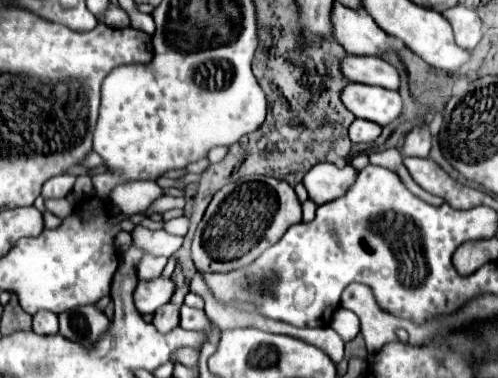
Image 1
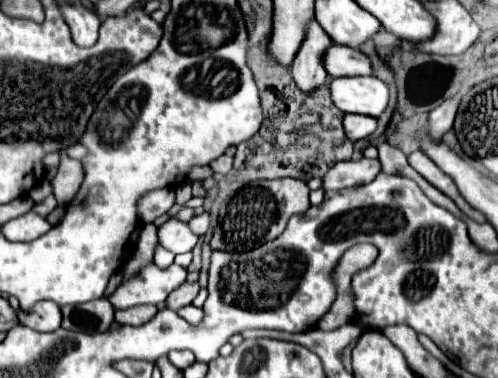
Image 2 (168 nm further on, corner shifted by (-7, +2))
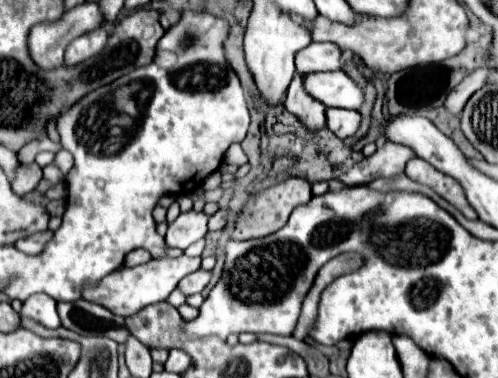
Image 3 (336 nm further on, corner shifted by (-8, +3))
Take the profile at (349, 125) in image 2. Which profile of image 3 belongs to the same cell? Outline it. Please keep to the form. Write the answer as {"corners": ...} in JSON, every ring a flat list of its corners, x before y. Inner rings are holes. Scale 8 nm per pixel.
{"corners":[[328,108,326,124,338,138,354,136,360,128,362,116,356,110,340,110,340,108]]}

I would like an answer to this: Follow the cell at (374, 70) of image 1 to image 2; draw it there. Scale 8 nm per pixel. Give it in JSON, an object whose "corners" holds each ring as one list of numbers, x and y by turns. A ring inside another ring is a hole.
{"corners":[[333,43,327,53,323,53,323,67,331,77,371,75,369,59,359,49,351,49,337,43]]}

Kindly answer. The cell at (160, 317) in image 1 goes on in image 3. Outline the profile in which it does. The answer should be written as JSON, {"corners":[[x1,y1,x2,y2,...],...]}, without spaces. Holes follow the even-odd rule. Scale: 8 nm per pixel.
{"corners":[[196,270,192,274,188,274,186,278,180,280,178,284,178,290,184,294,184,296,190,296,190,294,196,294,196,292,202,292,204,286,208,284,210,280,210,272,204,272,204,270]]}

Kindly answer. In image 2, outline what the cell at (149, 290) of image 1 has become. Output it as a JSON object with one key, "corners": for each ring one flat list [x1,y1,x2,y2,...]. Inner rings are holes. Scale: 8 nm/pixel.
{"corners":[[155,263,145,265,143,269,139,269,139,273,135,277,129,277,125,281,121,281,121,285,113,291,113,295,109,295,109,301,115,309,129,309,135,305,157,305,161,301,167,299,167,295,179,287,183,281,187,279,187,269,179,267,179,265,169,265,167,269,159,269]]}

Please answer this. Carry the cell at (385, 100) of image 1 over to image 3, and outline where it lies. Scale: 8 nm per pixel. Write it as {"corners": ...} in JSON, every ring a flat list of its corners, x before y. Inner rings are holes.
{"corners":[[342,70,338,72,314,72,304,76,304,88,322,100,328,108,360,110,364,104,364,90]]}

